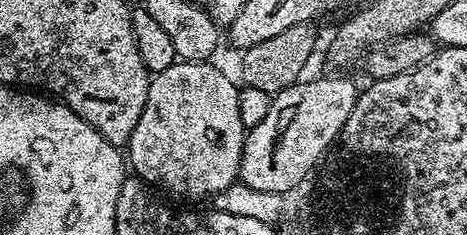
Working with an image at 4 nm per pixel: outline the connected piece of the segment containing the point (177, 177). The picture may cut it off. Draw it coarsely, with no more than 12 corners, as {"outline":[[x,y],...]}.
{"outline":[[214,62],[151,75],[125,145],[183,199],[239,178],[240,88]]}

